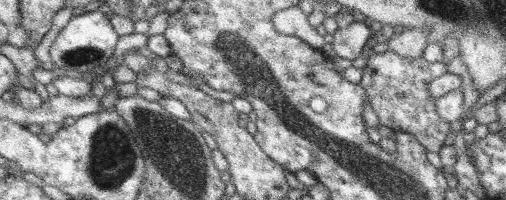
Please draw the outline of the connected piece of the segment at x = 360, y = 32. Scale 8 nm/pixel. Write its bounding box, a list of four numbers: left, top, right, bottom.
[332,21,371,61]

